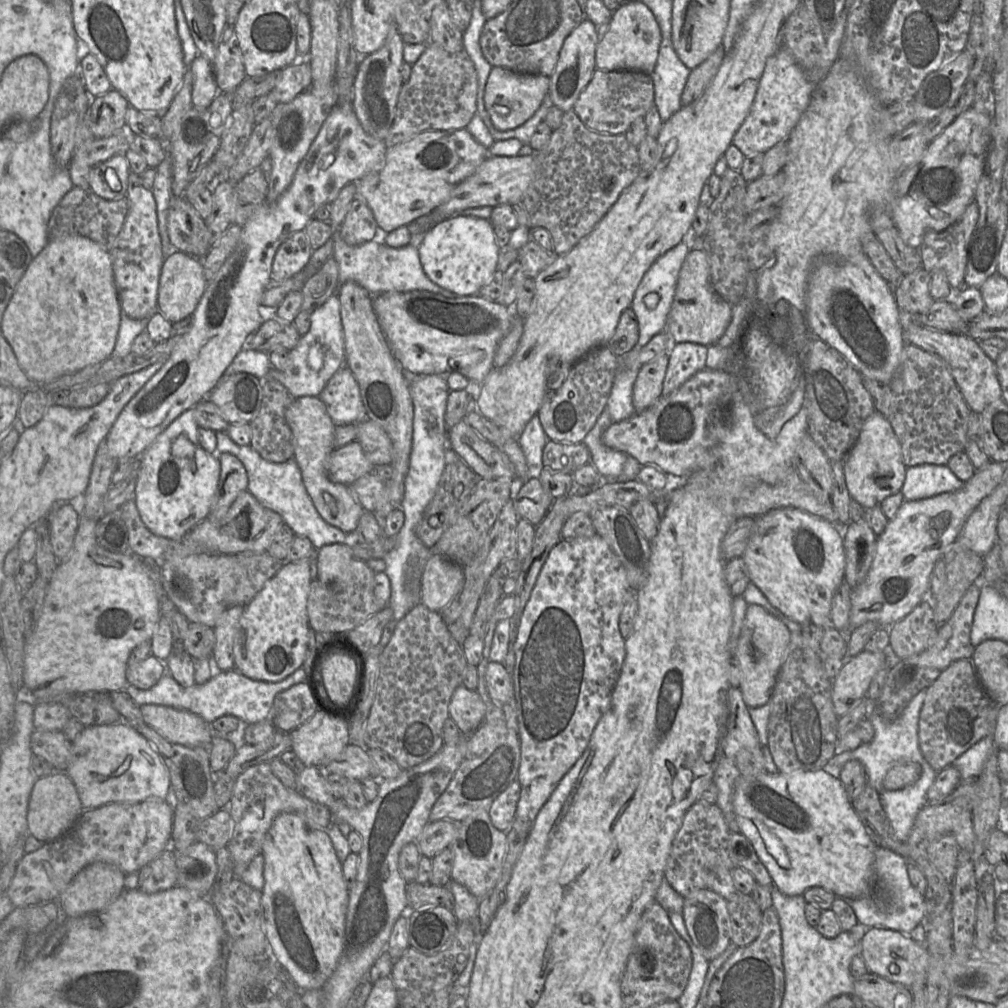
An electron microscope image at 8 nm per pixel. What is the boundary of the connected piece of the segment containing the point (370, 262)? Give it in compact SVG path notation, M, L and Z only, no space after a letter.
M334 229L332 240L334 249L332 256L337 261L339 269L338 287L351 280L365 288L371 295L385 292L428 291L450 299L465 297L441 288L428 278L421 265L416 242L394 248L386 245L381 236L361 245L352 246L341 238L340 229Z

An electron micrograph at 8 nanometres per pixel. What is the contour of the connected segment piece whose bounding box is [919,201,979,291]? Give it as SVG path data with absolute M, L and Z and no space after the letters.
M973 201L964 214L951 226L941 232L928 231L924 235L920 246L922 267L929 273L941 269L946 273L948 282L953 291L960 290L965 285L968 244L979 218L979 207Z

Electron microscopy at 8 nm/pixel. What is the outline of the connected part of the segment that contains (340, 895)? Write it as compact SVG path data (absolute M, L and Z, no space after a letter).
M281 813L272 822L265 835L260 853L264 858L264 885L261 890L261 905L263 908L265 934L271 947L271 956L288 972L292 980L302 991L321 988L334 972L342 955L345 942L345 918L349 898L349 888L343 877L342 862L336 856L332 842L326 830L314 830L308 827L304 820L293 813Z

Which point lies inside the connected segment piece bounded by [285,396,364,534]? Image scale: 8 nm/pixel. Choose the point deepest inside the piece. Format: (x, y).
(312, 428)

